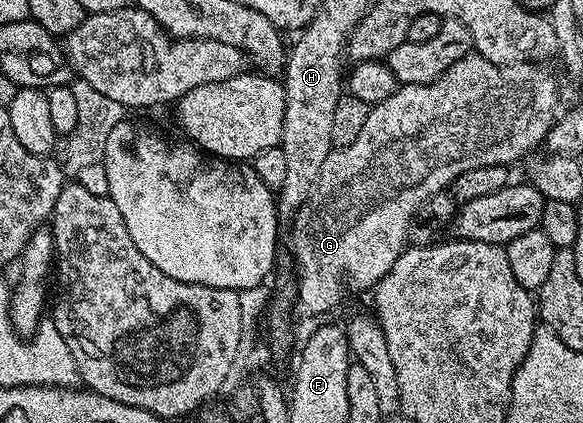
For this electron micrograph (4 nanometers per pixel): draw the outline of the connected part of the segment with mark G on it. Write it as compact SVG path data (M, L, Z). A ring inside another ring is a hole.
M471 51L462 57L448 71L444 71L432 83L420 83L419 85L399 84L398 90L384 103L376 103L370 107L368 120L364 123L364 128L360 131L360 136L354 142L341 147L331 149L328 159L324 159L324 167L320 167L318 182L315 183L313 191L310 193L310 200L307 204L298 208L290 229L290 253L294 256L294 265L298 268L296 272L296 305L306 313L326 313L329 309L334 309L338 305L338 300L345 295L346 289L366 289L373 290L384 275L396 263L396 259L402 254L402 250L407 248L410 237L410 225L414 221L414 216L418 210L426 204L432 195L449 190L450 185L464 171L472 171L476 167L492 167L493 165L513 166L513 161L518 161L529 149L541 146L546 140L548 131L554 126L556 112L558 109L558 85L554 82L554 77L546 69L541 69L538 63L519 63L517 65L497 65L488 63L488 59L479 57L477 53Z

